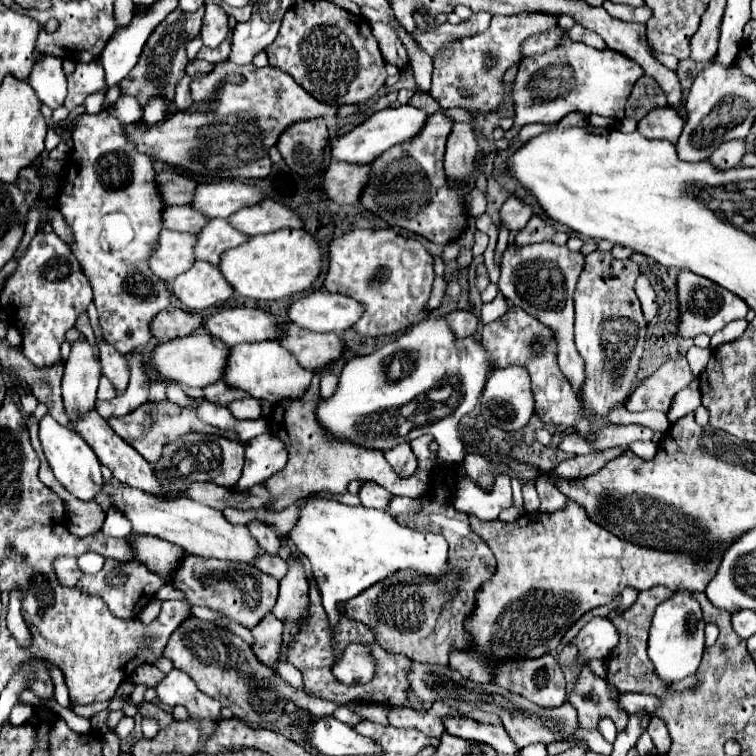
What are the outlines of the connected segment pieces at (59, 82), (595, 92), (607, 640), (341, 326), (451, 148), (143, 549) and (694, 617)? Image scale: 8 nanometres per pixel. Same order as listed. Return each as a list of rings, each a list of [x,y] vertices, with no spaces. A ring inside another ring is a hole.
[[[41,54],[39,60],[35,60],[27,82],[35,90],[39,100],[51,110],[63,106],[63,100],[67,96],[67,78],[61,70],[61,58]]]
[[[565,40],[551,52],[529,56],[519,64],[519,72],[511,90],[515,102],[515,122],[505,134],[515,136],[525,124],[533,122],[553,126],[571,112],[583,112],[585,116],[599,114],[621,120],[633,84],[641,76],[643,70],[615,50],[597,50],[583,42]]]
[[[593,618],[571,642],[579,650],[577,658],[573,660],[573,666],[583,668],[595,658],[607,658],[611,648],[615,648],[615,644],[619,642],[619,634],[607,618]]]
[[[325,290],[307,292],[293,300],[287,308],[287,318],[291,324],[313,332],[337,334],[349,330],[361,314],[363,308],[355,300]]]
[[[455,122],[453,130],[447,138],[447,152],[445,152],[445,170],[451,180],[465,182],[475,164],[475,154],[477,154],[477,140],[471,124],[467,122]]]
[[[131,534],[127,542],[131,546],[135,560],[145,564],[151,572],[159,574],[167,584],[173,586],[173,576],[185,558],[183,548],[167,540],[159,540],[155,536],[137,536],[137,534]]]
[[[679,590],[673,598],[661,602],[653,616],[649,630],[649,658],[655,666],[655,672],[667,684],[673,680],[683,680],[699,668],[703,650],[705,650],[705,622],[701,616],[701,606],[691,598],[691,592]]]

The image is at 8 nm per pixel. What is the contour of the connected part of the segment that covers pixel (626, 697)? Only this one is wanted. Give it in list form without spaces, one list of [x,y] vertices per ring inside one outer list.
[[[621,694],[621,708],[625,708],[629,714],[639,710],[655,712],[661,706],[661,698],[653,694]]]

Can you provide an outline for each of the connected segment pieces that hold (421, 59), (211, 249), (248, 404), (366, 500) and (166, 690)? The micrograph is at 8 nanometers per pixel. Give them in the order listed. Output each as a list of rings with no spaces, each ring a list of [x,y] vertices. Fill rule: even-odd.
[[[403,28],[403,32],[397,32],[401,42],[405,44],[409,58],[411,58],[411,66],[413,66],[413,74],[415,74],[415,82],[423,92],[429,92],[431,86],[431,72],[433,72],[433,60],[417,46],[417,42],[413,42],[413,36],[407,34],[407,30]]]
[[[209,220],[195,238],[195,260],[205,260],[211,264],[217,264],[227,248],[239,246],[247,240],[243,234],[231,228],[227,220]]]
[[[247,396],[245,400],[235,400],[235,402],[229,406],[229,410],[233,412],[233,416],[235,416],[235,418],[241,418],[241,420],[263,416],[261,400],[251,398],[251,396]]]
[[[365,482],[363,488],[361,488],[361,492],[359,492],[359,498],[361,498],[363,506],[367,506],[367,508],[379,508],[381,510],[391,500],[391,494],[383,486],[379,486],[375,482]]]
[[[173,668],[171,672],[165,674],[165,678],[155,686],[159,702],[167,706],[185,706],[189,710],[189,716],[195,720],[201,720],[203,724],[203,740],[211,736],[213,732],[213,722],[221,718],[221,704],[219,700],[209,698],[203,694],[197,684],[191,680],[189,674]]]

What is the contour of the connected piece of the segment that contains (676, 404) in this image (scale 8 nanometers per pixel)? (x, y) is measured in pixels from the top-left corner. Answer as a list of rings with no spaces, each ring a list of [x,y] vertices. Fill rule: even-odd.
[[[691,382],[685,390],[681,390],[671,404],[671,410],[667,414],[669,422],[675,422],[679,416],[685,416],[691,412],[691,408],[699,408],[701,406],[701,396],[699,396],[699,382]]]

